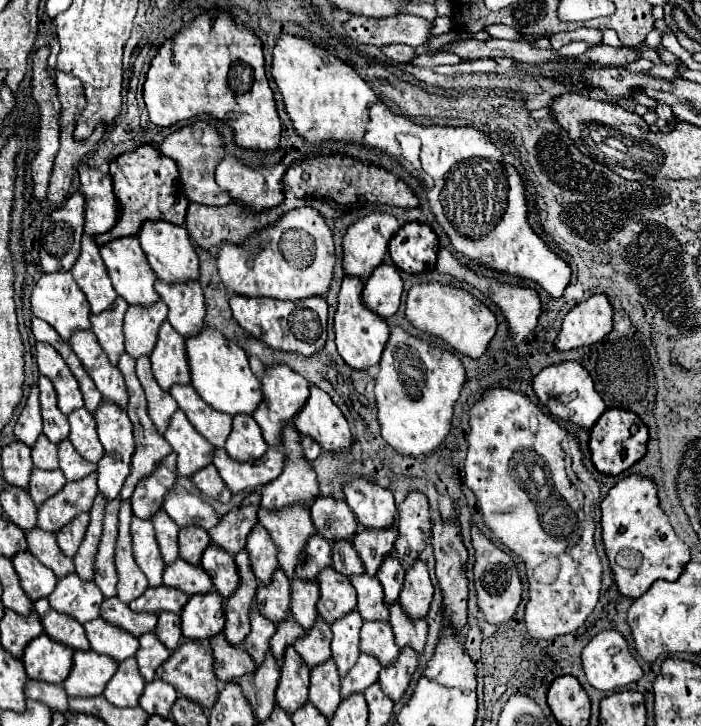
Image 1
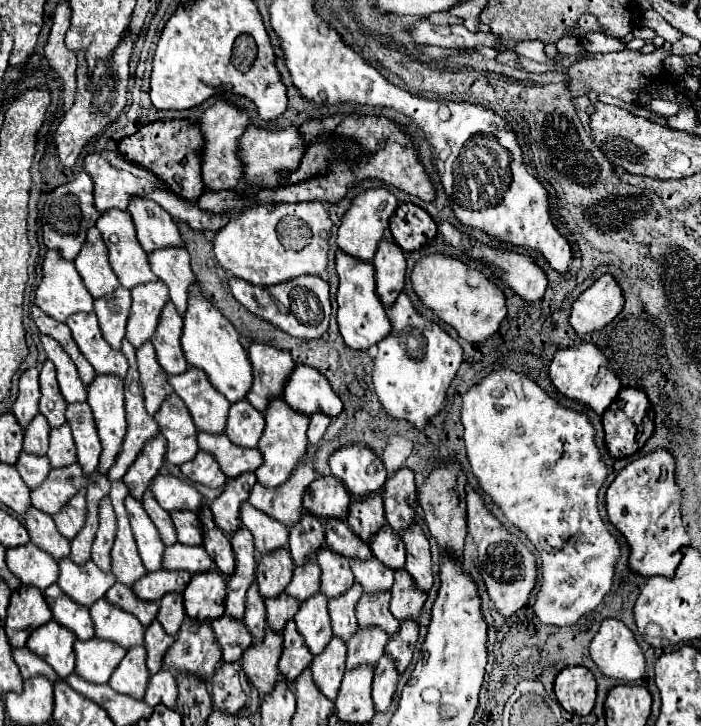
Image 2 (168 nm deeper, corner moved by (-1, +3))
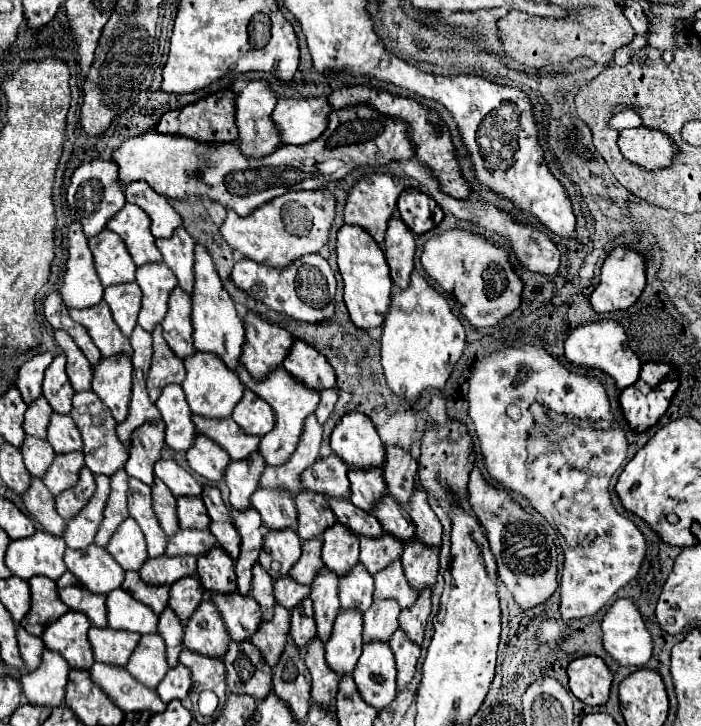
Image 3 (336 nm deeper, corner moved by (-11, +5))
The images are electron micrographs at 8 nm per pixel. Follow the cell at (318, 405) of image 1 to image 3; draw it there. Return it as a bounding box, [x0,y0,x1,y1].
[284,339,336,391]

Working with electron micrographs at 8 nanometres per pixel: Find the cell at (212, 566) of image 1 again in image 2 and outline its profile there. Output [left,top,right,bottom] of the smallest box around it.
[200,503,234,575]

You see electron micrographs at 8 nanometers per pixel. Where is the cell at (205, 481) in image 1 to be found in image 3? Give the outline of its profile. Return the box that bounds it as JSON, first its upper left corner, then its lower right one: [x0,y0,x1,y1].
[186,435,230,481]

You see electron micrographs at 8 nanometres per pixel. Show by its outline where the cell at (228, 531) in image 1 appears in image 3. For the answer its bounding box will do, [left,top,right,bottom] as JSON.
[224,451,264,511]

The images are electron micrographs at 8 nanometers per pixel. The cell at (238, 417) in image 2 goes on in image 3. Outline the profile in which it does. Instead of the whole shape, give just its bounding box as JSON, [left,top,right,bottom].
[232,389,274,437]

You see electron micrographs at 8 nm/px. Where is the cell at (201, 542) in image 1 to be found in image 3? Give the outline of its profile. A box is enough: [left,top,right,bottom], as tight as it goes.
[178,499,210,529]

